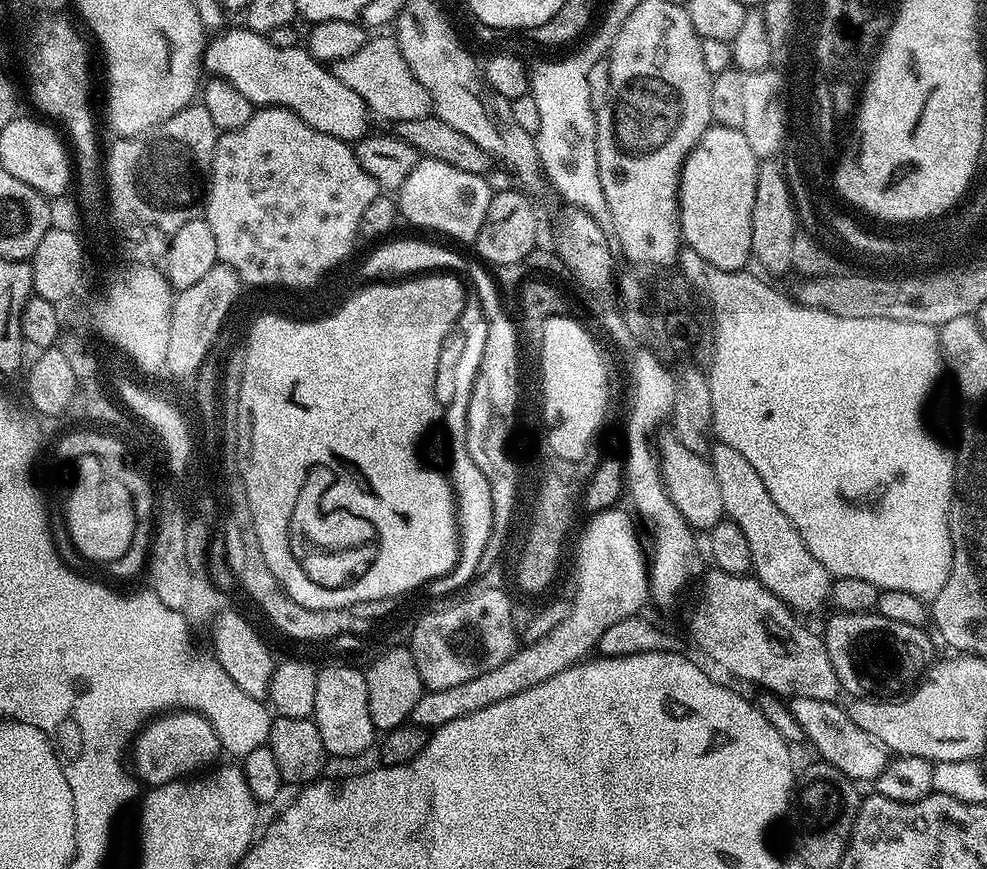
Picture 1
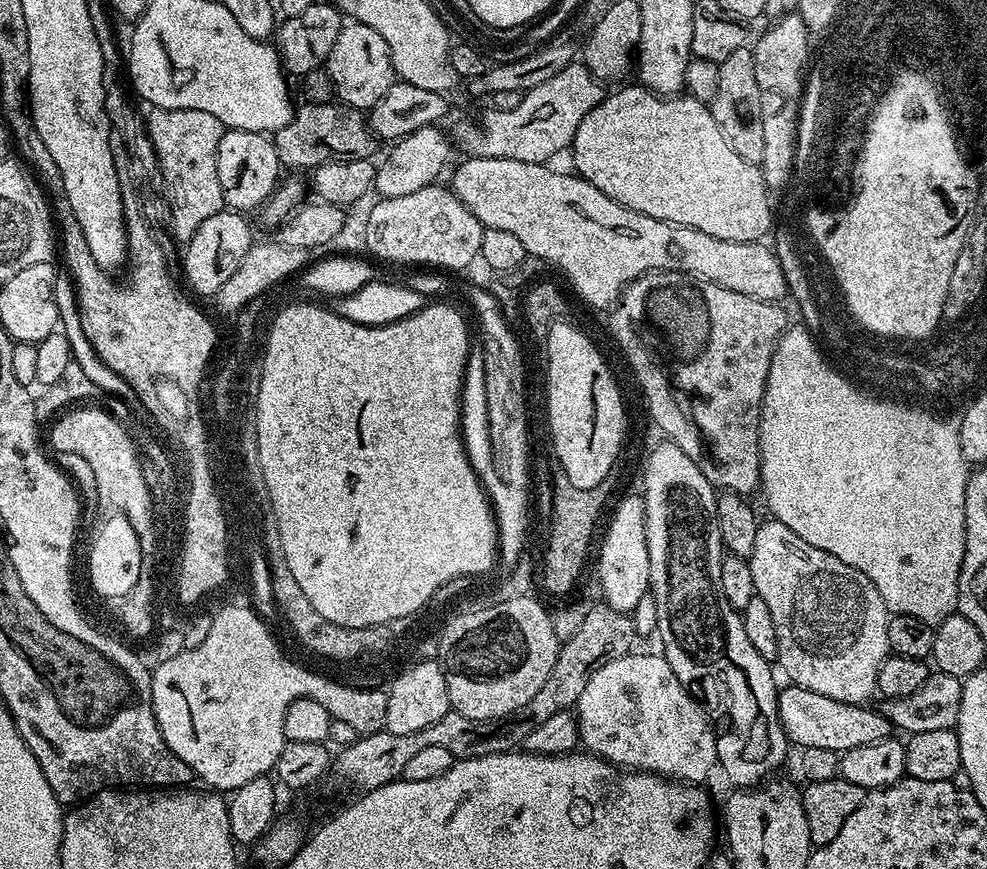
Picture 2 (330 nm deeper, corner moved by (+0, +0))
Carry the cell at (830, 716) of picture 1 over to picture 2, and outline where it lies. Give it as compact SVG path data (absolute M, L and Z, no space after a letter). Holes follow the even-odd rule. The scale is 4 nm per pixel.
M629 654L606 662L606 666L602 666L602 670L598 670L594 678L586 682L586 690L582 690L582 698L575 707L580 730L579 743L591 755L607 760L621 769L635 770L641 774L651 774L693 786L703 785L703 780L711 774L712 768L714 772L717 767L716 733L705 709L695 696L688 693L688 689L681 686L663 654L636 655Z

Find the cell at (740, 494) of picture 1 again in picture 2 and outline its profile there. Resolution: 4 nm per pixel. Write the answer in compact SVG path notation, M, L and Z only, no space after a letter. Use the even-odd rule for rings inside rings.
M775 518L761 523L754 538L754 550L747 557L747 562L750 574L754 574L756 595L766 602L774 617L774 630L778 630L778 668L780 664L795 687L814 690L814 694L826 694L826 698L834 698L838 702L867 705L871 701L868 699L877 695L878 670L890 654L890 613L886 602L882 602L882 594L878 594L878 586L874 586L862 570L846 566L842 558L834 558L834 554L826 554L826 550L818 550L810 546L810 542L802 542L790 526Z

